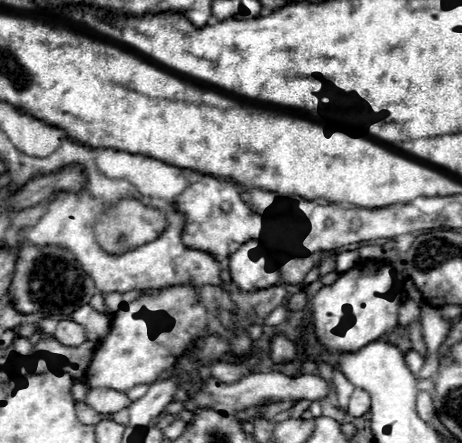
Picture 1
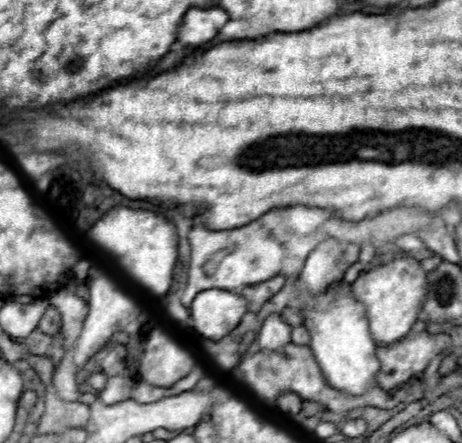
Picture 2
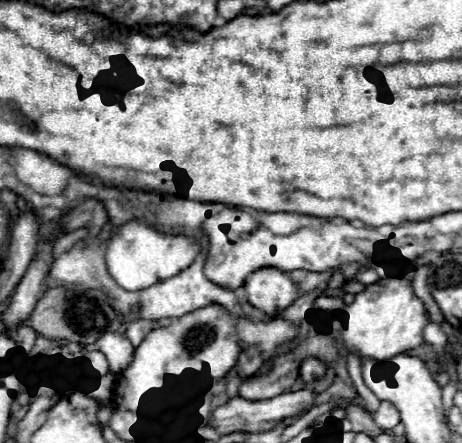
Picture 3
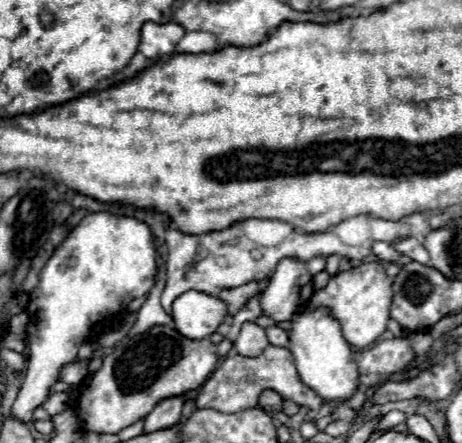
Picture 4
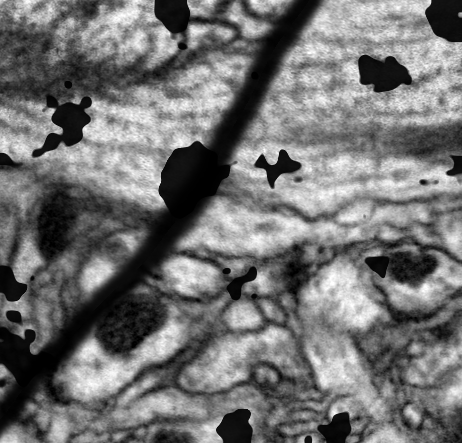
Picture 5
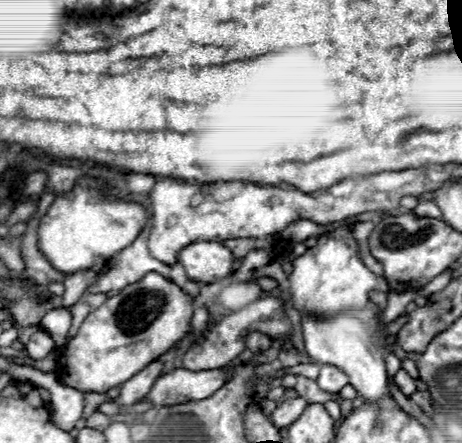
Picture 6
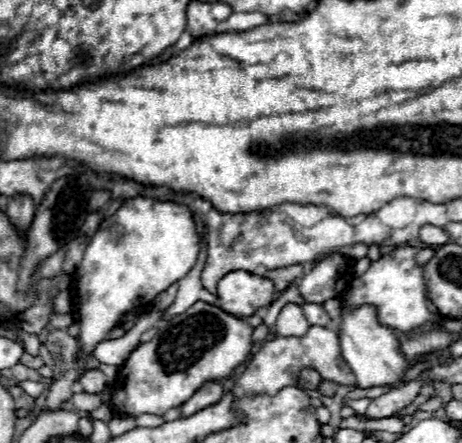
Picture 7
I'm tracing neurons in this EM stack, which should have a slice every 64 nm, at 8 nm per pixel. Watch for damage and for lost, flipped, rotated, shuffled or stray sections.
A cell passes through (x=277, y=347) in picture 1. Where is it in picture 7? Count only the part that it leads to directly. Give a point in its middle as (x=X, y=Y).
(x=309, y=379)

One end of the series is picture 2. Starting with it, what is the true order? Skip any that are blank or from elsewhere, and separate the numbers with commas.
2, 4, 7, 5, 6, 3, 1

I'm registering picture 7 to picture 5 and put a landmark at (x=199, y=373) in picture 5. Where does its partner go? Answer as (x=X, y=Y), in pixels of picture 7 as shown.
(x=251, y=384)

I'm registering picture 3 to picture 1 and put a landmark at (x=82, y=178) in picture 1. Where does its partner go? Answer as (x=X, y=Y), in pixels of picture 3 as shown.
(x=95, y=217)

